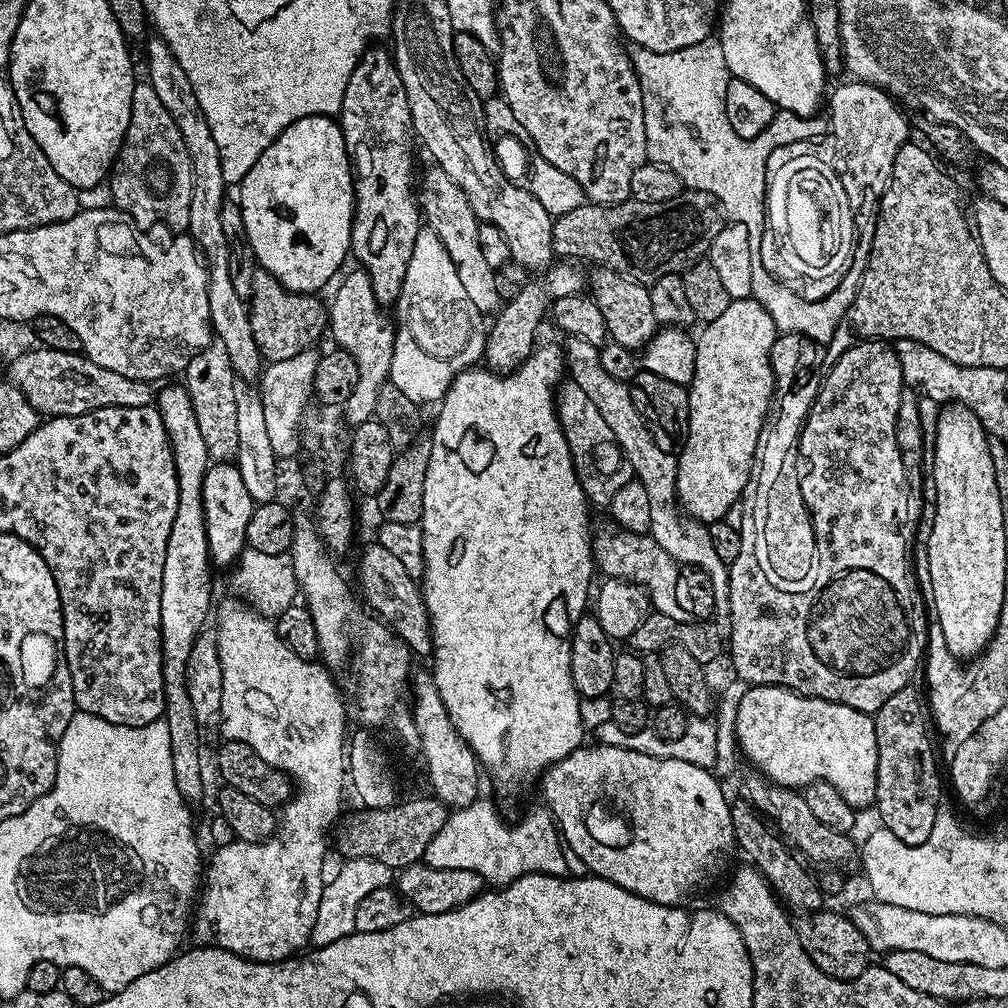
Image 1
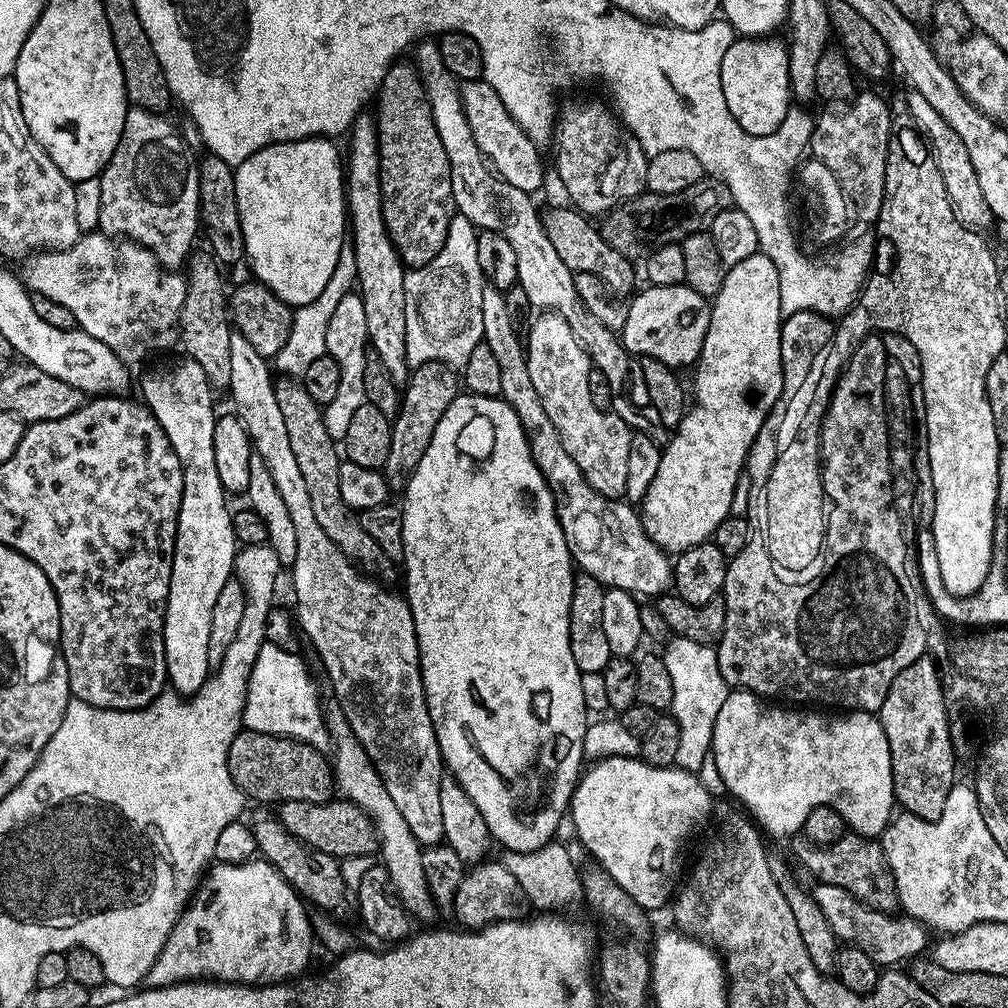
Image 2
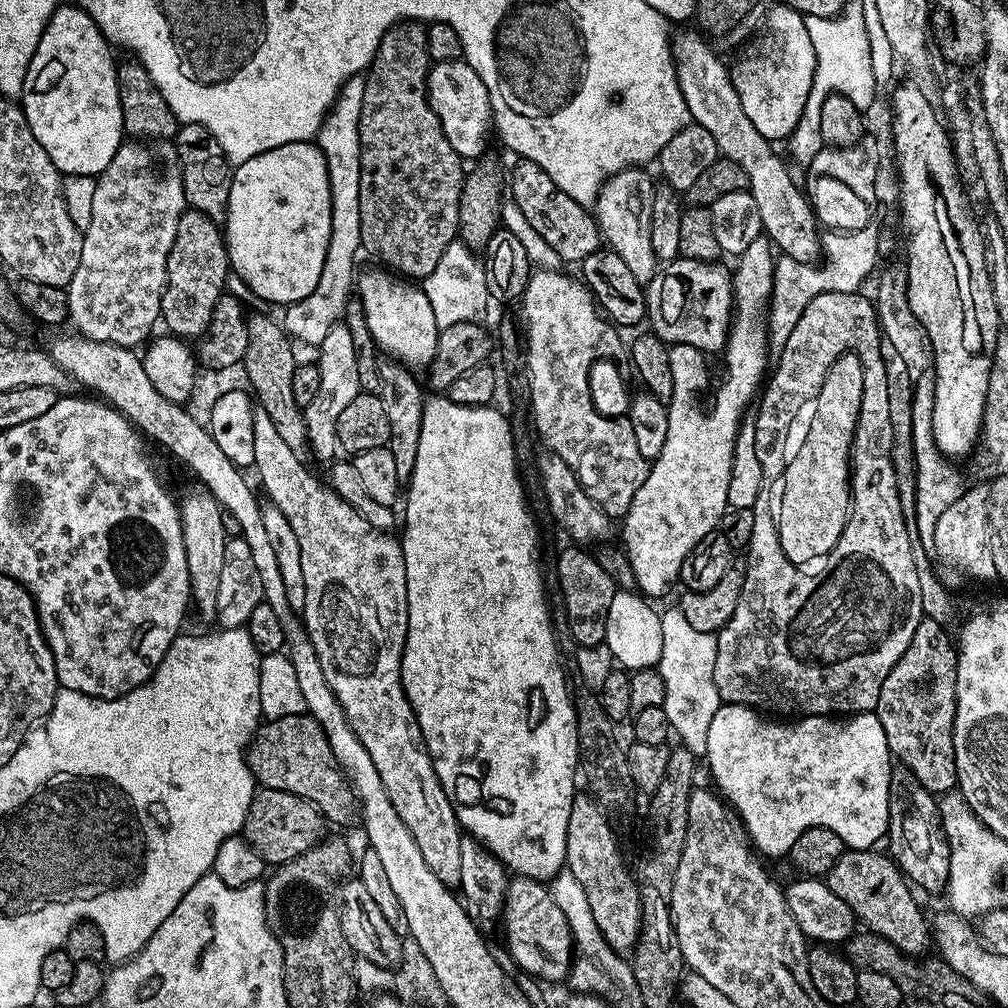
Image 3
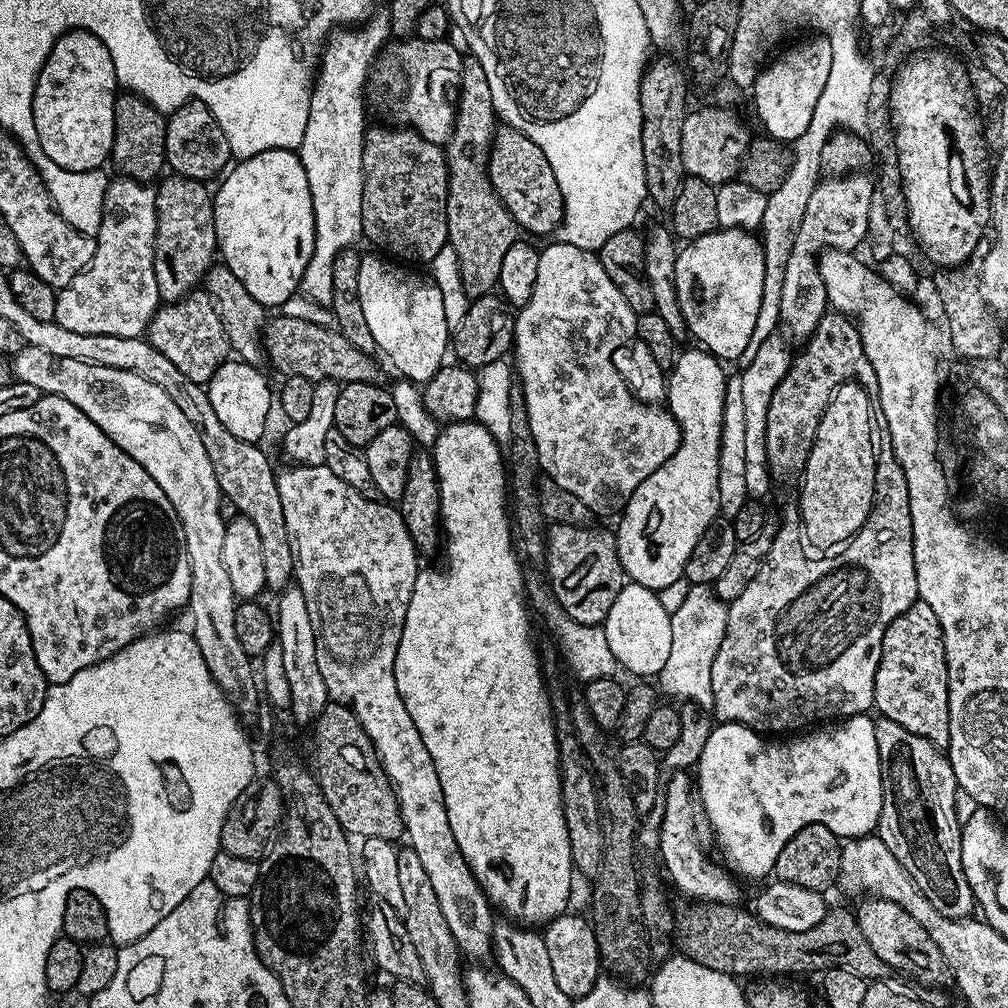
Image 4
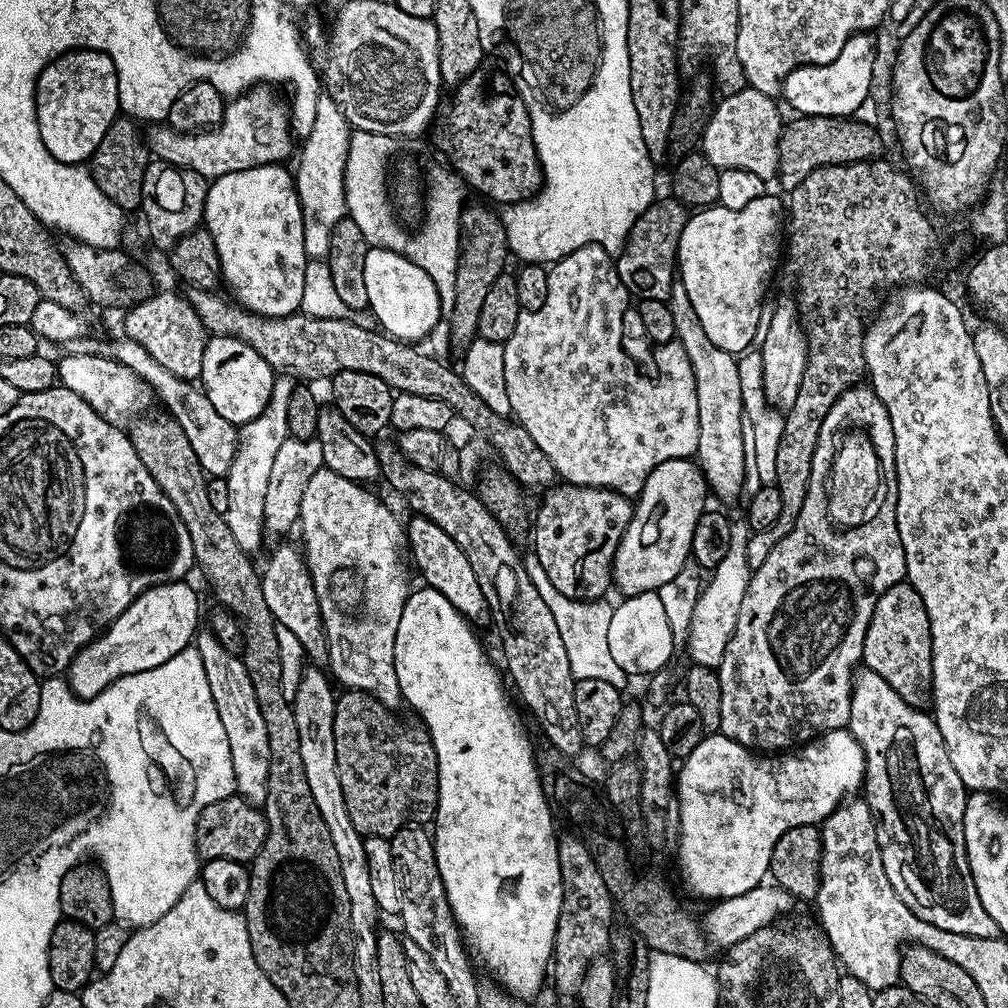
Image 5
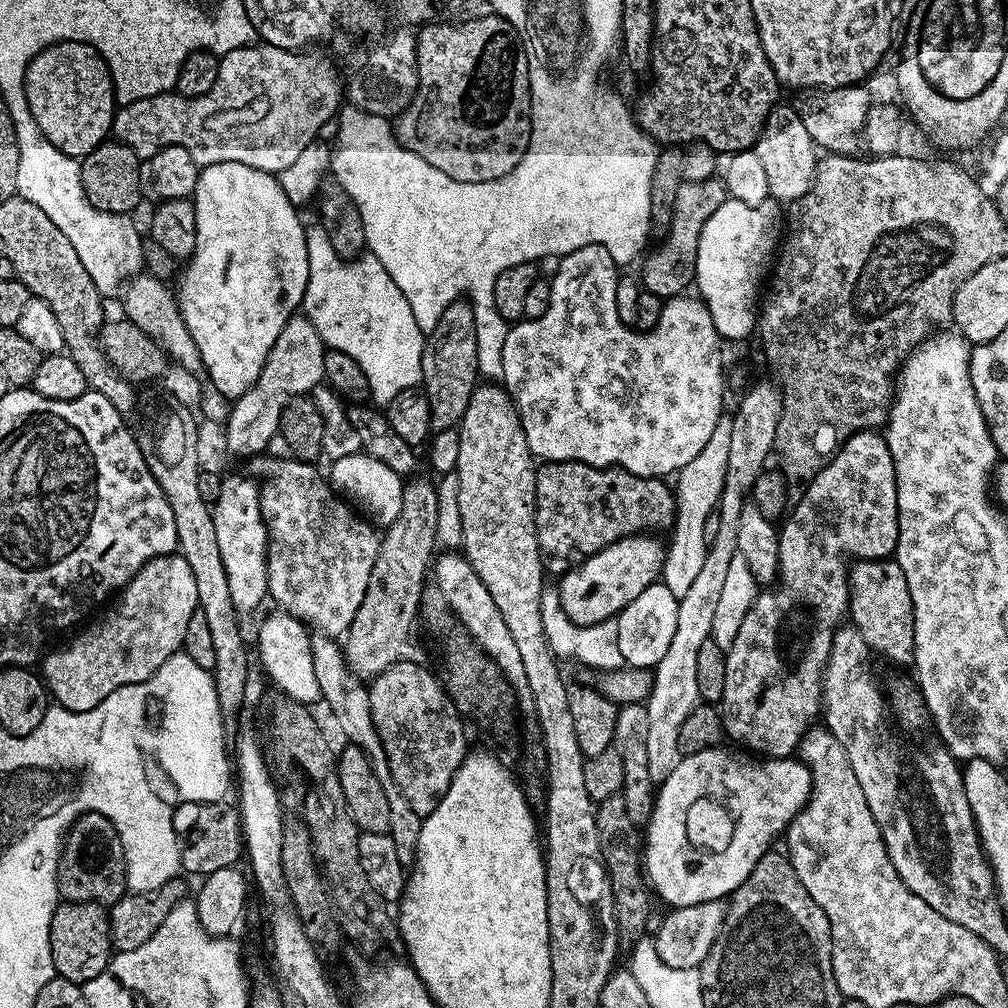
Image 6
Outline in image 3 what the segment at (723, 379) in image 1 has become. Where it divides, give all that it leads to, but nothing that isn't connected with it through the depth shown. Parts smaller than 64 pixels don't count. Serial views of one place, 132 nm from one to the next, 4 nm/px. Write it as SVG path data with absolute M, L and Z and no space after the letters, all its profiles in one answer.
M761 238L750 242L750 246L746 246L746 250L738 257L735 261L736 268L731 273L732 277L732 295L734 297L734 311L731 315L731 328L728 331L727 345L723 349L722 357L728 363L728 377L724 380L724 385L716 392L716 401L712 404L712 409L709 412L700 412L700 400L696 395L700 392L700 367L703 366L704 360L706 360L705 353L696 349L694 346L686 344L674 344L668 349L670 354L670 374L674 374L674 394L666 402L668 409L668 425L666 426L666 442L662 445L662 454L658 454L658 458L651 461L650 471L646 482L642 482L642 486L638 486L638 494L634 494L634 502L630 502L628 507L628 513L623 516L622 524L624 524L624 540L622 539L622 547L627 552L630 566L633 567L634 576L637 578L637 589L645 597L653 598L652 596L664 596L672 587L677 587L679 576L679 568L682 566L682 562L685 562L688 552L694 550L694 546L701 542L702 538L706 537L706 534L710 534L711 531L719 529L720 519L724 517L725 512L728 511L728 498L727 490L730 487L732 463L734 462L735 456L735 444L736 436L740 432L740 423L746 416L744 407L752 400L752 395L757 395L758 389L761 387L762 381L765 379L766 372L764 370L769 369L770 363L768 364L767 357L770 356L768 347L768 311L769 311L769 296L772 294L772 279L775 276L775 266L777 257L774 253L774 245L771 240L767 238Z

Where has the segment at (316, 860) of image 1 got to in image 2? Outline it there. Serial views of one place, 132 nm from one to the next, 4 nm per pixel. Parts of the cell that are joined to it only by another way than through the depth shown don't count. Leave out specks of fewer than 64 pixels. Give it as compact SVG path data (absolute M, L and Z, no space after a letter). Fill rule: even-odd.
M267 642L260 647L254 670L248 679L243 727L250 731L300 740L324 750L330 744L328 725L324 722L325 709L320 708L316 684L300 658L297 653L287 652ZM263 858L240 864L213 863L207 869L188 907L176 919L162 954L143 978L149 988L183 984L185 980L214 980L225 984L283 984L299 977L308 964L314 948L314 937L305 901L289 886L279 870Z

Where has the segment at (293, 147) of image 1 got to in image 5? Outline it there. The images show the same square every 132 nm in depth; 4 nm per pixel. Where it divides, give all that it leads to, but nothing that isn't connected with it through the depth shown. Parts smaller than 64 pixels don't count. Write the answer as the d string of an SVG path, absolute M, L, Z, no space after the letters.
M283 163L267 164L215 177L209 183L204 207L203 223L214 238L214 246L218 246L223 283L237 296L233 297L240 307L259 316L291 316L301 311L303 280L309 259L304 249L304 223L296 181L293 173L284 167Z

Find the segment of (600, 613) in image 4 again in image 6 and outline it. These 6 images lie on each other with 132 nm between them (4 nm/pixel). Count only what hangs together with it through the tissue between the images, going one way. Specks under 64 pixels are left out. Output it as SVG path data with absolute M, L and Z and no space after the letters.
M573 460L541 463L536 469L536 533L545 569L563 574L570 562L593 556L627 536L648 534L651 528L671 529L676 496L664 484L663 479L635 476L615 466L595 468Z

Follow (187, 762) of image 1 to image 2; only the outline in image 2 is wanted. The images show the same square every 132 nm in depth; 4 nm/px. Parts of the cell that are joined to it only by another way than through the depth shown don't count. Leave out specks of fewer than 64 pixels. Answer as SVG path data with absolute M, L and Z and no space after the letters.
M182 356L180 360L174 360L172 362L166 362L150 369L142 378L142 396L141 399L148 407L152 416L155 417L156 421L163 428L163 432L167 436L167 440L171 444L171 448L174 450L179 458L179 462L183 465L183 494L179 504L179 516L176 519L176 530L175 530L175 550L172 555L171 564L171 576L170 576L170 590L167 591L167 606L164 611L164 626L163 626L163 650L164 657L166 658L167 668L167 681L173 691L176 691L180 695L189 696L196 695L200 691L202 685L208 680L212 672L212 665L209 662L209 644L210 644L210 629L211 629L211 615L214 612L214 605L218 600L218 595L225 586L226 582L233 577L235 559L238 551L238 543L235 538L235 533L232 528L232 512L228 510L226 506L226 499L228 499L227 493L221 484L221 479L218 478L218 468L214 463L214 426L217 422L217 415L214 414L214 389L209 382L208 375L202 366L198 365L198 362L194 362L193 359L187 356Z

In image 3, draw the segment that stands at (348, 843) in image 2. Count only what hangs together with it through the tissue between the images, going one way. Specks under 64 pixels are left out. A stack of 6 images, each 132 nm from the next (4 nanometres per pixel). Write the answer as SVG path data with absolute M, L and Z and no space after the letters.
M257 787L246 814L242 835L250 847L269 865L279 866L298 858L306 850L325 839L326 821L323 813L311 802L286 790Z

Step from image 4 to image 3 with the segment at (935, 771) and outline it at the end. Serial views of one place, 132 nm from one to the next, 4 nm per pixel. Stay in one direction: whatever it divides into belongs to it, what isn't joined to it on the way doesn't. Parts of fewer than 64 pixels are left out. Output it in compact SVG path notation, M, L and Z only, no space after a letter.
M893 767L888 783L888 831L886 833L887 851L894 857L896 864L905 877L917 889L925 888L928 892L947 889L948 875L950 874L950 846L944 833L944 824L940 821L940 806L937 797L928 792L914 778L909 768Z

